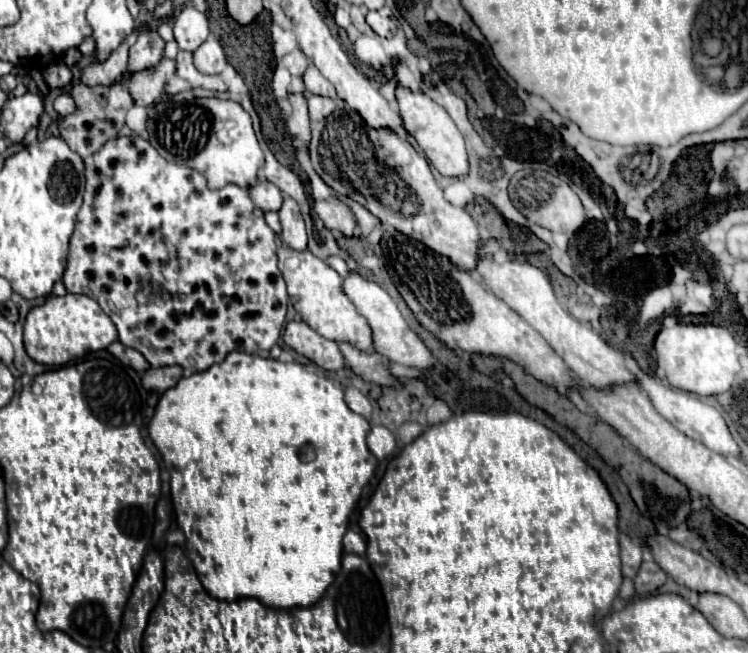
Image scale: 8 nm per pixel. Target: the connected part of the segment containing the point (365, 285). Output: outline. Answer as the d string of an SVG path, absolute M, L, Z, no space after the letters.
M352 273L348 277L344 277L344 291L350 297L350 301L356 305L356 309L368 319L372 333L374 333L374 349L388 357L392 363L398 365L406 365L406 367L414 367L414 369L428 369L434 365L434 355L432 351L424 345L424 341L408 327L406 319L402 317L400 309L396 307L396 303L392 301L392 297L374 281L366 281L364 277L360 277L358 273Z

